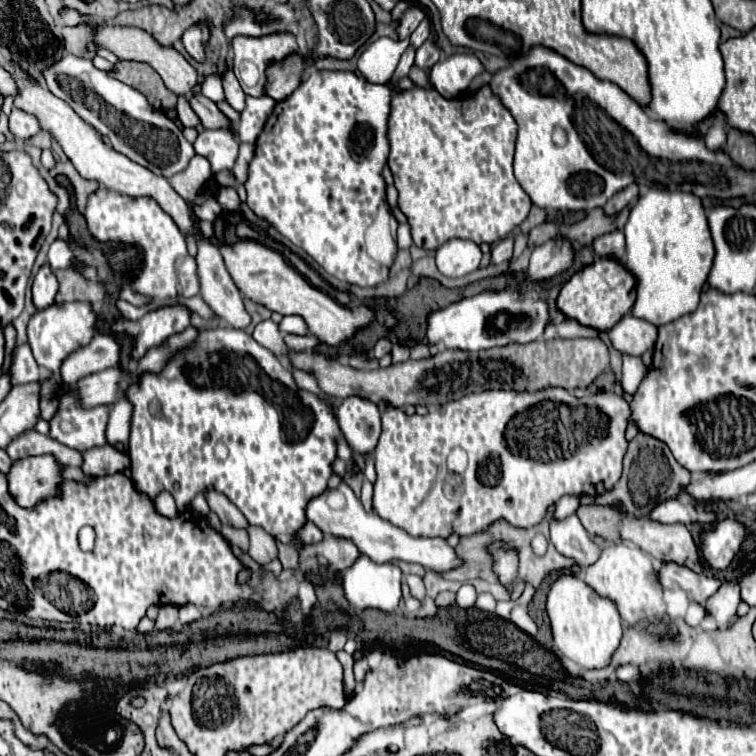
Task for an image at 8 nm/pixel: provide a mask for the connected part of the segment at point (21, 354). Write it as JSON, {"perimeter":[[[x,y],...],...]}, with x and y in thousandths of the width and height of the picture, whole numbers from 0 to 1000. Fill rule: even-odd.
{"perimeter":[[[36,454],[25,456],[20,470],[17,470],[17,483],[15,483],[15,507],[25,509],[25,507],[41,507],[41,504],[52,504],[52,483],[41,467],[41,459]]]}

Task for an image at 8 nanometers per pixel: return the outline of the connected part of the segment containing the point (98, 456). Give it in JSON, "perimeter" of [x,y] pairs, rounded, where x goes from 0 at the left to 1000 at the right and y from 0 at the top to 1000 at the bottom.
{"perimeter":[[[149,589],[142,591],[123,591],[120,597],[110,597],[110,623],[126,631],[152,628],[163,626],[165,620],[173,620],[173,607],[168,599],[152,594]]]}

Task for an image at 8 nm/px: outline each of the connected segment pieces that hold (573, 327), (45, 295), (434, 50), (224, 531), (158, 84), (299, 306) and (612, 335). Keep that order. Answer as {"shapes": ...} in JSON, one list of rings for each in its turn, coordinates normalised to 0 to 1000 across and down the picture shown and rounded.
{"shapes":[[[[753,425],[753,427],[747,427],[745,433],[747,433],[747,438],[745,438],[742,446],[790,446],[790,440],[792,440],[790,435],[771,433],[771,430],[761,427],[761,425]]],[[[62,348],[49,358],[41,382],[44,382],[44,401],[49,409],[60,409],[70,403],[75,390],[75,369]]],[[[567,52],[562,54],[554,65],[552,65],[552,75],[549,75],[549,86],[557,89],[560,94],[567,94],[578,81],[583,78],[583,65]]],[[[292,694],[292,708],[295,708],[303,718],[308,718],[308,721],[313,721],[316,726],[327,729],[327,724],[329,724],[329,710],[327,710],[327,702],[324,702],[324,700],[316,700],[316,697],[308,697],[308,694]]],[[[157,81],[155,94],[147,99],[152,99],[160,110],[165,110],[165,112],[176,115],[179,120],[184,120],[187,126],[192,126],[197,136],[229,136],[229,142],[234,136],[234,126],[229,126],[216,112],[210,99],[205,94],[200,94],[200,89],[194,89],[192,83]]],[[[279,313],[276,321],[290,327],[306,369],[311,372],[313,382],[324,393],[329,393],[335,401],[351,403],[353,409],[372,414],[372,417],[385,417],[385,414],[398,417],[401,422],[406,422],[411,443],[417,443],[422,451],[427,451],[433,456],[448,459],[448,456],[459,454],[475,435],[488,433],[499,422],[496,409],[491,409],[491,406],[478,403],[470,409],[459,409],[459,406],[448,403],[433,388],[427,388],[419,380],[414,380],[411,374],[406,374],[406,369],[401,364],[396,364],[366,332],[353,329],[351,324],[345,324],[340,319],[321,316],[308,324],[298,324],[287,313]]],[[[829,414],[811,435],[806,435],[806,448],[813,462],[832,470],[851,470],[864,462],[869,451],[869,433],[853,422],[843,422]]]]}

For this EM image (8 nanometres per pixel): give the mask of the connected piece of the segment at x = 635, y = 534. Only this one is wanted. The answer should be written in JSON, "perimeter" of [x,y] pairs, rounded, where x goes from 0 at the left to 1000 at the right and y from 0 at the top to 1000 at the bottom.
{"perimeter":[[[776,668],[776,671],[766,671],[763,673],[763,684],[771,692],[771,697],[779,705],[790,705],[795,710],[800,710],[803,716],[837,716],[840,721],[845,721],[851,729],[861,731],[866,739],[872,742],[893,742],[896,747],[911,750],[919,758],[927,758],[933,745],[927,739],[925,724],[917,716],[917,708],[911,705],[911,700],[903,692],[893,692],[893,694],[877,694],[877,692],[866,692],[858,687],[840,687],[840,684],[829,684],[829,681],[819,681],[813,673],[808,671],[795,671],[795,668]]]}

